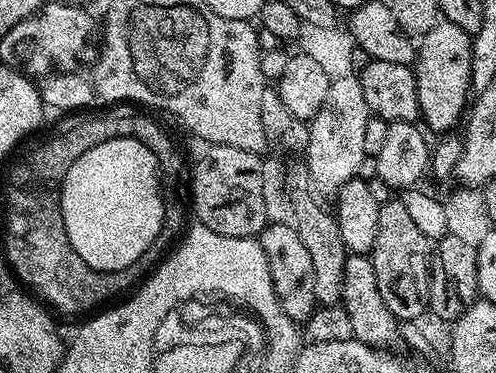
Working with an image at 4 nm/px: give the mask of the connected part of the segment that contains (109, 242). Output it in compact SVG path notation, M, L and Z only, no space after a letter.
M130 136L99 142L71 162L61 183L61 213L67 238L87 266L114 272L140 261L165 225L167 200L161 197L160 179L157 156Z

